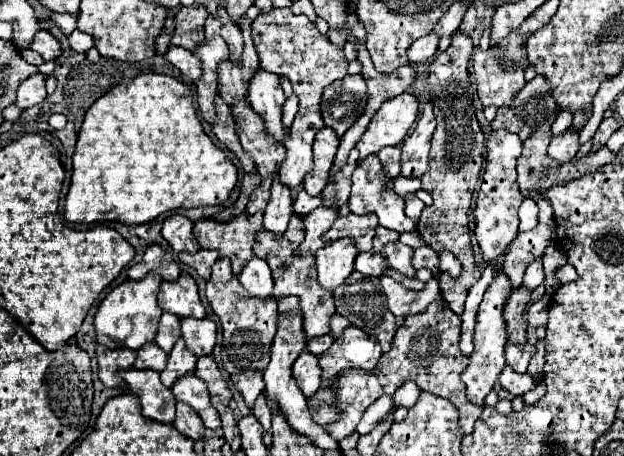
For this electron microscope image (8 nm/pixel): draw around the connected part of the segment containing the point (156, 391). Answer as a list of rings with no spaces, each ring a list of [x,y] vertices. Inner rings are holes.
[[[121,370],[121,378],[127,382],[133,394],[141,398],[143,416],[173,424],[175,420],[175,396],[169,388],[163,388],[159,380],[159,372],[155,370]]]

